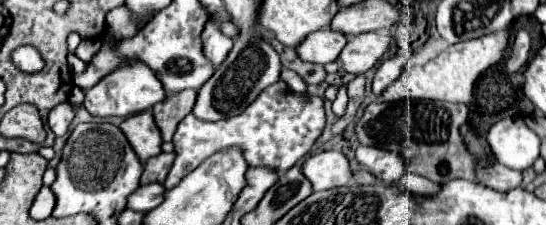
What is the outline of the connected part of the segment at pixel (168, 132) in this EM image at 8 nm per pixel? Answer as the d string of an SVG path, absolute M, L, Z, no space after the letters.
M184 90L180 94L168 96L166 100L162 100L160 104L156 104L152 108L156 126L160 128L164 142L172 140L176 126L192 112L192 108L196 104L196 96L198 96L196 90Z

